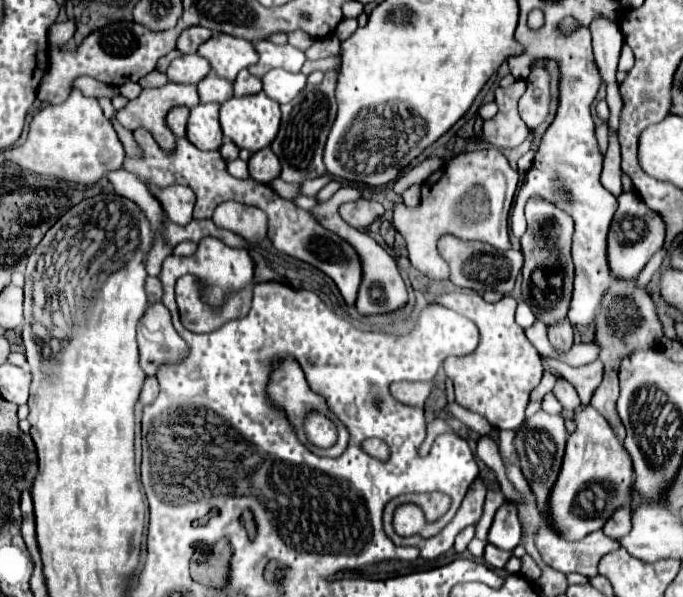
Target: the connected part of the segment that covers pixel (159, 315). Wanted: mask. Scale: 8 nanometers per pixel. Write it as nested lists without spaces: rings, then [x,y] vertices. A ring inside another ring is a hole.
[[[150,304],[138,324],[140,366],[146,376],[156,376],[162,364],[186,360],[190,348],[172,326],[170,312],[164,304]]]

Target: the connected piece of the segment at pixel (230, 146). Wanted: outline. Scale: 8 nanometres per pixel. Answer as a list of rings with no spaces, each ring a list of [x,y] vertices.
[[[226,138],[226,140],[224,140],[224,144],[220,146],[220,154],[222,154],[222,158],[224,158],[226,162],[236,160],[236,158],[238,158],[238,152],[240,152],[240,148],[238,148],[238,146],[234,146],[234,142],[230,142],[228,138]]]

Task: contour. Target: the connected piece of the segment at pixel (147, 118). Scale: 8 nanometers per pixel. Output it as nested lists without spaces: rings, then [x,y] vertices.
[[[168,82],[168,84],[162,86],[162,88],[144,88],[138,98],[130,100],[122,110],[116,112],[116,120],[118,120],[124,128],[128,128],[128,130],[132,130],[132,132],[134,132],[136,128],[144,126],[144,128],[154,136],[154,140],[158,142],[158,146],[160,146],[164,152],[172,152],[172,150],[176,148],[176,146],[174,146],[174,144],[176,144],[176,136],[170,132],[170,129],[166,125],[166,114],[168,114],[168,110],[174,108],[174,106],[180,106],[180,104],[184,104],[184,106],[194,106],[194,104],[198,104],[198,102],[200,102],[200,98],[198,98],[196,86],[192,86],[192,84]]]

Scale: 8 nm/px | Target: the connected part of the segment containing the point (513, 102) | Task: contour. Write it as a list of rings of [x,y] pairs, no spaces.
[[[516,80],[508,88],[498,88],[496,90],[498,114],[490,120],[484,120],[482,134],[474,136],[474,140],[488,142],[500,150],[518,148],[530,136],[528,126],[522,122],[518,114],[518,100],[524,92],[526,92],[524,80]]]

